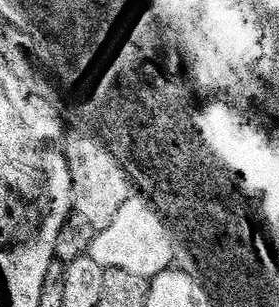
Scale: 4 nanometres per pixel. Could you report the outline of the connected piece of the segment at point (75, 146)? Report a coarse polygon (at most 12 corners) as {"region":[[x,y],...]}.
{"region":[[94,134],[69,136],[75,211],[113,225],[133,184]]}

